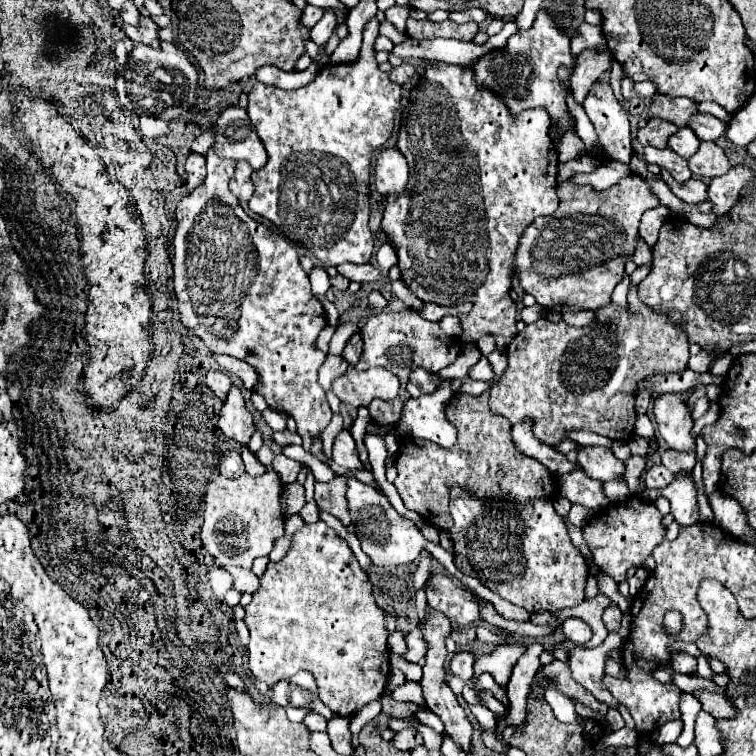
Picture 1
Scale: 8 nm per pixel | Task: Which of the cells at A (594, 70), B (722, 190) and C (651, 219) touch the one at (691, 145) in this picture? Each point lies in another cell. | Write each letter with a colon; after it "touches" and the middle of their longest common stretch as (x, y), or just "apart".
A: apart
B: apart
C: apart

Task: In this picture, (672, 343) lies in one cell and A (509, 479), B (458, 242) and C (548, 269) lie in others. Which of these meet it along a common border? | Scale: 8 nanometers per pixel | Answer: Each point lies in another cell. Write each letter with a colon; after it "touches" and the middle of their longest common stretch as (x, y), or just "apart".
A: touches (497, 412)
B: touches (510, 342)
C: touches (603, 306)

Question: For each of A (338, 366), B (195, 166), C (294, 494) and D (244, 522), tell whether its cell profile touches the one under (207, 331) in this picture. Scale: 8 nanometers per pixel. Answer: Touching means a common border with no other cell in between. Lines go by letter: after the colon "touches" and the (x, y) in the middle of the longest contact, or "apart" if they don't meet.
A: touches (317, 375)
B: touches (204, 177)
C: apart
D: apart

